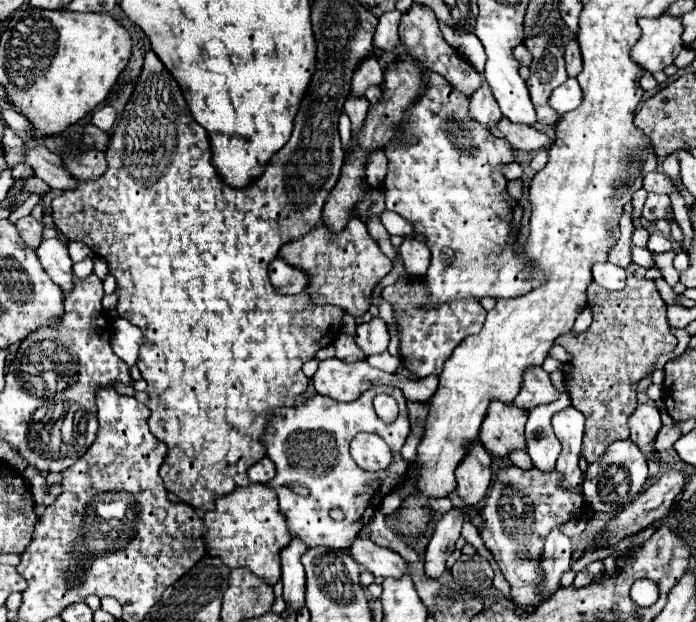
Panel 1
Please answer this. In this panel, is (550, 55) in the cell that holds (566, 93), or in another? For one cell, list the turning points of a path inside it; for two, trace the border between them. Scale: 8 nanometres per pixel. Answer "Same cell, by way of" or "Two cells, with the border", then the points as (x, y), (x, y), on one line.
Two cells, with the border (561, 116), (552, 109), (552, 106), (549, 104), (549, 98), (552, 91), (562, 85), (569, 76)

